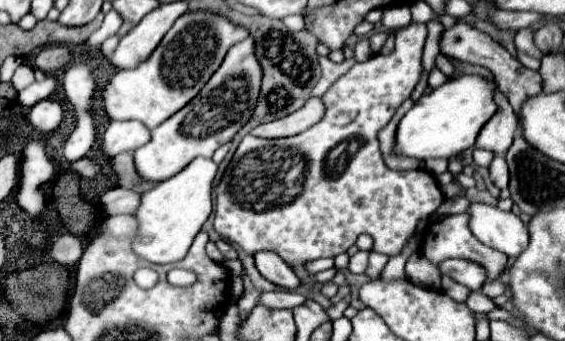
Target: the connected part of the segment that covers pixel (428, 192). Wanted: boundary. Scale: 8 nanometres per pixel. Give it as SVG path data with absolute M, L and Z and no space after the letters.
M411 22L409 26L399 28L395 32L393 54L375 54L371 60L351 66L347 74L329 86L323 96L325 116L305 132L275 140L263 140L247 134L237 146L233 160L215 188L215 232L223 240L243 248L249 256L263 250L279 254L309 288L317 282L311 278L313 274L305 270L305 264L325 256L335 258L337 254L347 252L359 234L369 234L375 240L375 252L387 256L399 254L407 238L415 232L417 220L433 214L445 200L445 194L429 172L399 172L387 168L377 140L377 132L391 120L395 110L405 98L411 96L419 82L425 38L427 26L421 22Z

